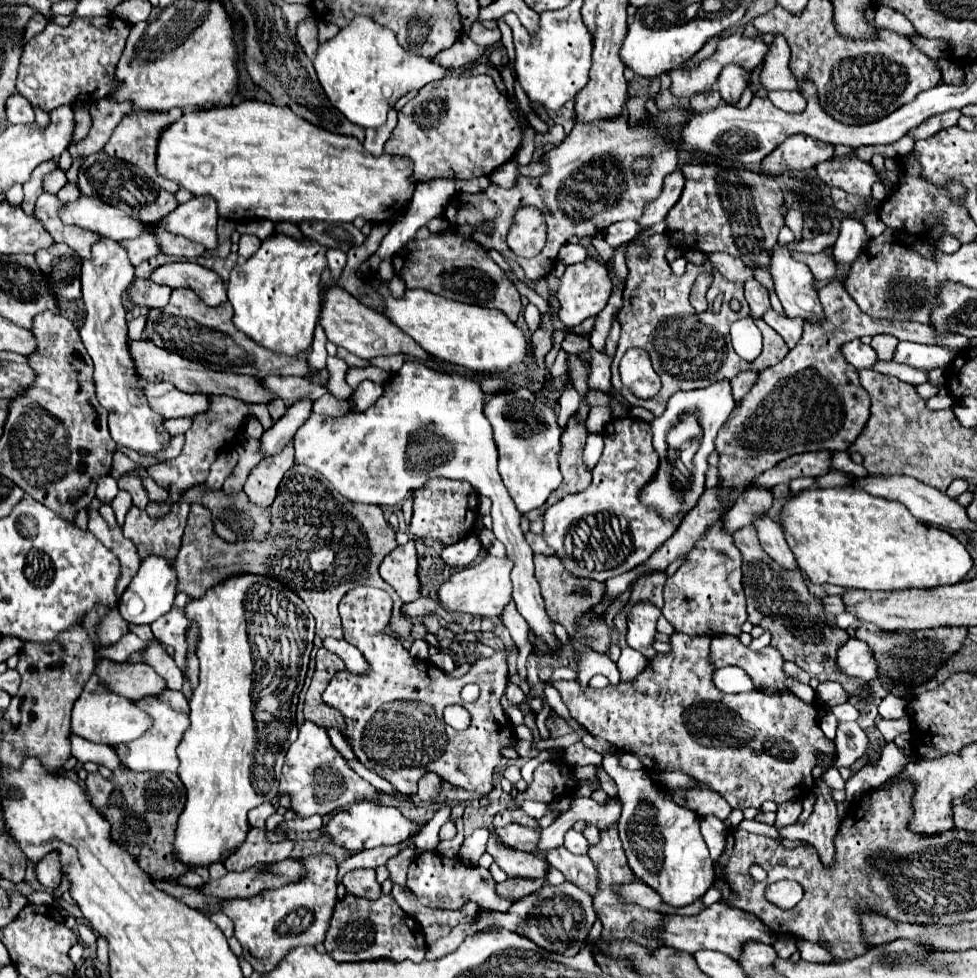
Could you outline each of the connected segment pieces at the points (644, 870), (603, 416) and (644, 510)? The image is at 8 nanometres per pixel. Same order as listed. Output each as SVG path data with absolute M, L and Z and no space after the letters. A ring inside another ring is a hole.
M606 755L602 767L618 785L622 805L618 831L634 875L658 891L664 903L674 907L690 905L702 897L714 881L714 863L700 833L700 817L668 799L644 769L628 771L618 765L616 755Z
M590 407L590 413L588 413L588 431L594 433L594 431L602 431L604 425L612 419L612 411L606 409L606 407Z
M624 417L606 425L604 453L592 471L594 479L590 487L582 493L568 493L544 513L544 541L556 551L570 575L596 581L622 575L646 561L678 529L680 521L666 523L656 511L640 505L638 501L638 491L646 481L650 481L656 469L658 455L652 447L652 433L646 421ZM588 515L594 519L586 519ZM616 533L618 539L610 541L608 535L614 539Z

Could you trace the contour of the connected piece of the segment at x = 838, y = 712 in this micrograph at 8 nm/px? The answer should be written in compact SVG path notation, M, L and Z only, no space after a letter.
M852 703L836 705L836 707L832 707L832 711L838 721L856 721L858 719L858 709Z

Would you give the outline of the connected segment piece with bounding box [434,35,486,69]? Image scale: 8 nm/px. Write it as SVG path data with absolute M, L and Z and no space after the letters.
M462 35L450 49L438 53L434 57L434 63L442 65L442 67L466 67L472 65L474 61L478 61L484 55L484 47L478 47L476 43L472 43L466 35Z

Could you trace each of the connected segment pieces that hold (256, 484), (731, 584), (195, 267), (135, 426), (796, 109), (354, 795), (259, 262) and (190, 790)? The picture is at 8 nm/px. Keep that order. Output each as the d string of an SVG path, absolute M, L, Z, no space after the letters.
M288 445L274 457L260 461L250 471L250 475L244 483L244 493L250 497L250 501L254 501L254 505L270 507L284 473L292 465L294 465L294 449L292 449L292 445Z
M718 521L694 551L686 557L674 577L664 585L662 615L680 633L690 635L740 635L742 625L748 621L746 597L742 589L742 555L732 537L722 533L722 521Z
M166 263L152 271L150 279L162 285L170 285L172 289L186 287L196 291L196 295L210 307L220 305L226 301L226 287L224 281L210 269L198 263Z
M102 239L92 247L92 259L82 261L82 301L86 305L86 323L80 327L80 339L94 361L94 381L96 395L102 407L110 413L108 427L112 439L128 449L156 453L168 445L170 435L162 429L162 417L156 415L140 389L142 379L136 377L132 359L128 353L128 329L126 329L126 309L122 307L122 291L134 281L134 265L126 257L126 249L120 243Z
M772 91L768 93L768 97L776 107L788 113L802 113L806 109L806 99L800 91Z
M310 721L302 723L298 739L288 747L286 761L282 767L280 793L290 793L290 797L294 799L294 813L300 817L324 817L344 805L358 803L362 799L376 799L382 795L382 791L364 781L338 753L338 749L332 745L328 737L328 731Z
M278 233L268 237L250 259L246 259L242 265L236 265L230 273L228 301L234 307L232 323L264 349L270 349L280 355L290 355L290 357L306 353L312 345L318 311L320 311L320 273L326 267L324 255L326 255L326 247L310 239L296 241L292 237L278 235Z
M238 575L238 577L228 579L222 585L216 585L214 589L208 589L202 599L192 601L192 603L186 605L188 619L192 619L200 625L200 643L198 643L198 649L196 649L196 655L198 655L198 661L200 661L200 685L194 689L192 699L190 699L190 727L186 729L186 733L184 733L180 745L178 745L178 759L180 759L178 777L186 787L186 805L184 805L184 811L178 819L178 829L176 829L172 855L178 863L188 865L188 867L210 867L212 863L220 861L226 851L238 849L246 841L246 835L250 831L248 811L258 807L264 801L272 801L278 795L280 777L274 777L274 789L270 789L270 793L258 793L258 789L254 789L254 757L250 757L250 753L258 753L258 721L254 721L254 693L250 693L250 689L254 689L254 649L250 649L250 625L246 625L246 593L250 593L250 589L254 589L254 585L258 585L258 581L262 581L260 575Z

